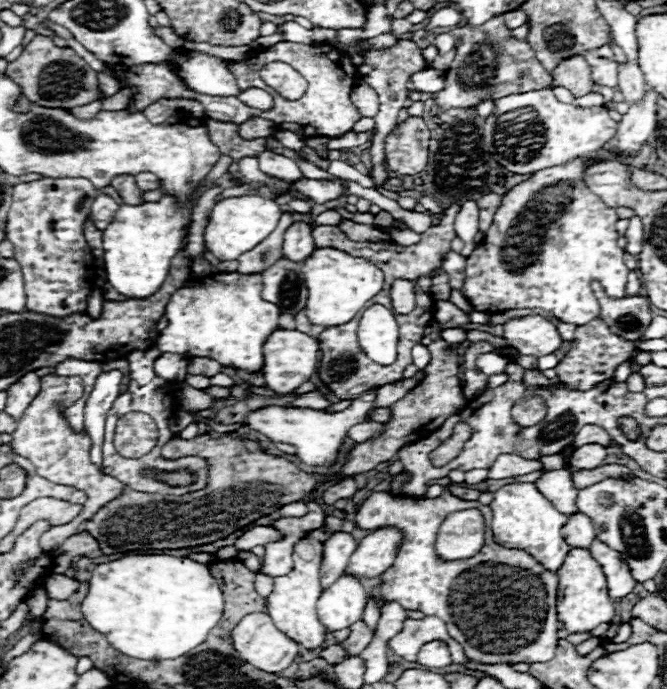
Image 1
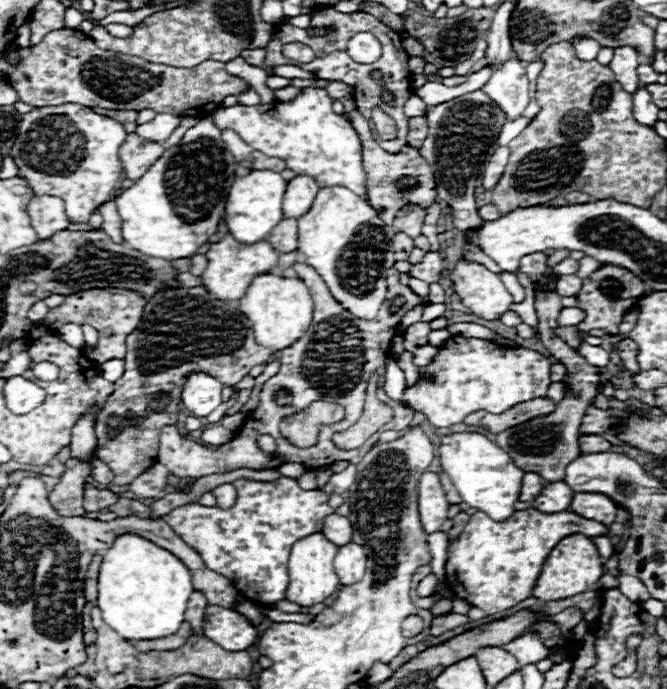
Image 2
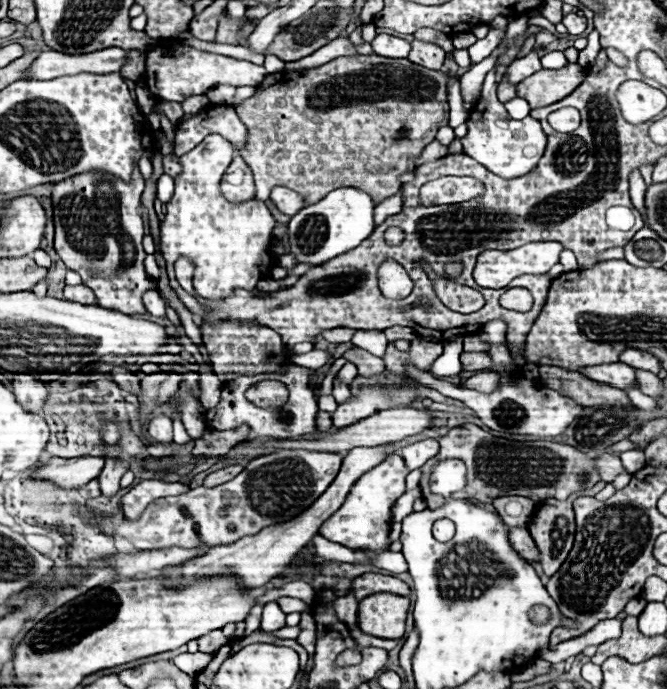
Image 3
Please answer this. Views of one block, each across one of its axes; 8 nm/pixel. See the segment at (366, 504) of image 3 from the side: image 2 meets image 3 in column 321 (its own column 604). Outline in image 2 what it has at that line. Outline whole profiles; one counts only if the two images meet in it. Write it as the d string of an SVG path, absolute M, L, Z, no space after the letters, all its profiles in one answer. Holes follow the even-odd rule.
M534 508L518 510L506 522L494 522L486 512L476 512L470 516L464 532L450 542L446 550L446 586L456 598L466 600L470 606L476 606L488 614L504 612L514 608L518 602L532 596L534 584L542 572L542 566L554 546L570 536L602 536L608 534L608 528L594 524L594 520L582 520L574 512L560 512L558 516L546 516Z

